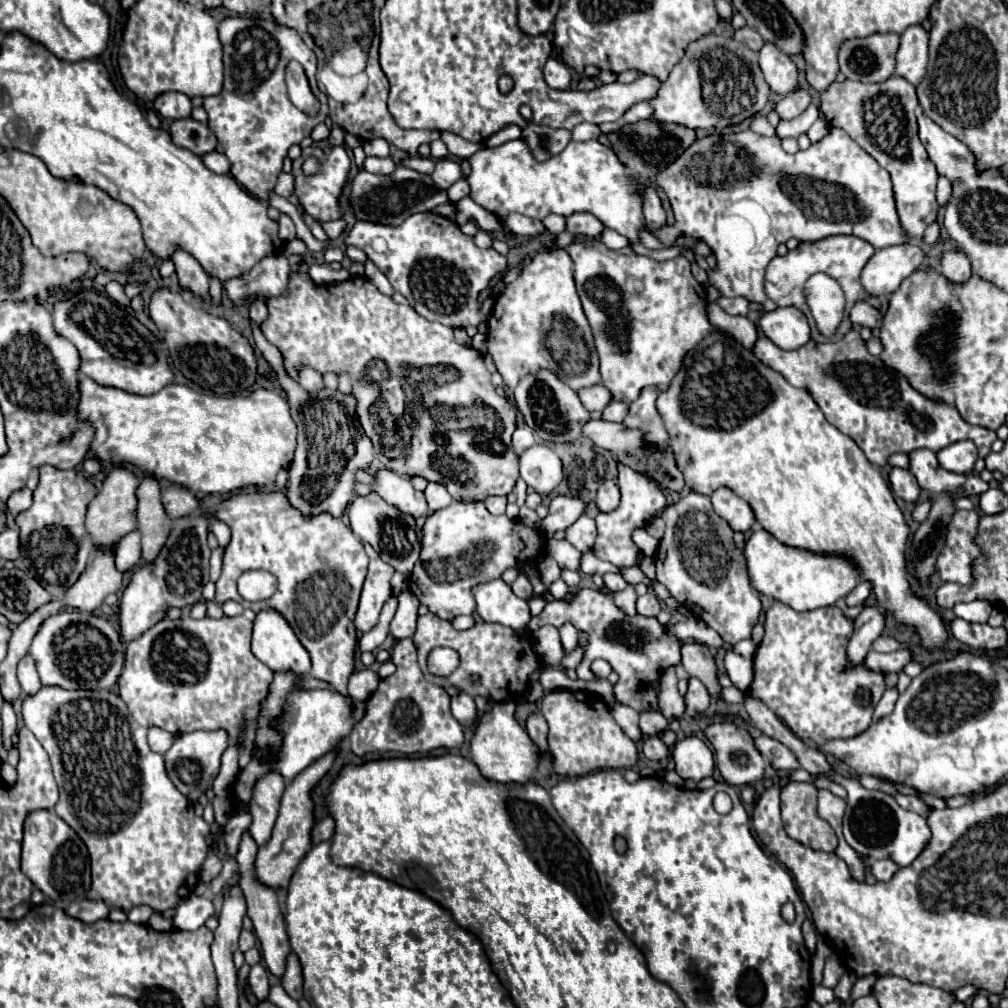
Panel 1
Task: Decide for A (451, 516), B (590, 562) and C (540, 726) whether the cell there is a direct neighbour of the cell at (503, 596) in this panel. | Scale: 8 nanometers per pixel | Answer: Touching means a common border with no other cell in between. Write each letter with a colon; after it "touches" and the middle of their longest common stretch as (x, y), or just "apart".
A: touches (474, 585)
B: apart
C: apart

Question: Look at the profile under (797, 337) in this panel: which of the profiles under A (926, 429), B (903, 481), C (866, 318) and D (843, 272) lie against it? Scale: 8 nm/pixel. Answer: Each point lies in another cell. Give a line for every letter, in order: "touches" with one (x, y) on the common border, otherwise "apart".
A: touches (781, 347)
B: apart
C: apart
D: touches (796, 308)

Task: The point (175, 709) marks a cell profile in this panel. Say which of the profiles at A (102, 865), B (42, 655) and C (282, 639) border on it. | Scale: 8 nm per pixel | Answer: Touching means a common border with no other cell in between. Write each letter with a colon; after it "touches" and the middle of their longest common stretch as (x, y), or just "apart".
A: touches (129, 712)
B: touches (122, 667)
C: touches (253, 652)

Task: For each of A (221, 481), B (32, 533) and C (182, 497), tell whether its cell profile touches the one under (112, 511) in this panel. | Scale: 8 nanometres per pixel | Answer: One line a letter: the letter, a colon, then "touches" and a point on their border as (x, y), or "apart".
A: touches (120, 464)
B: touches (85, 518)
C: apart

